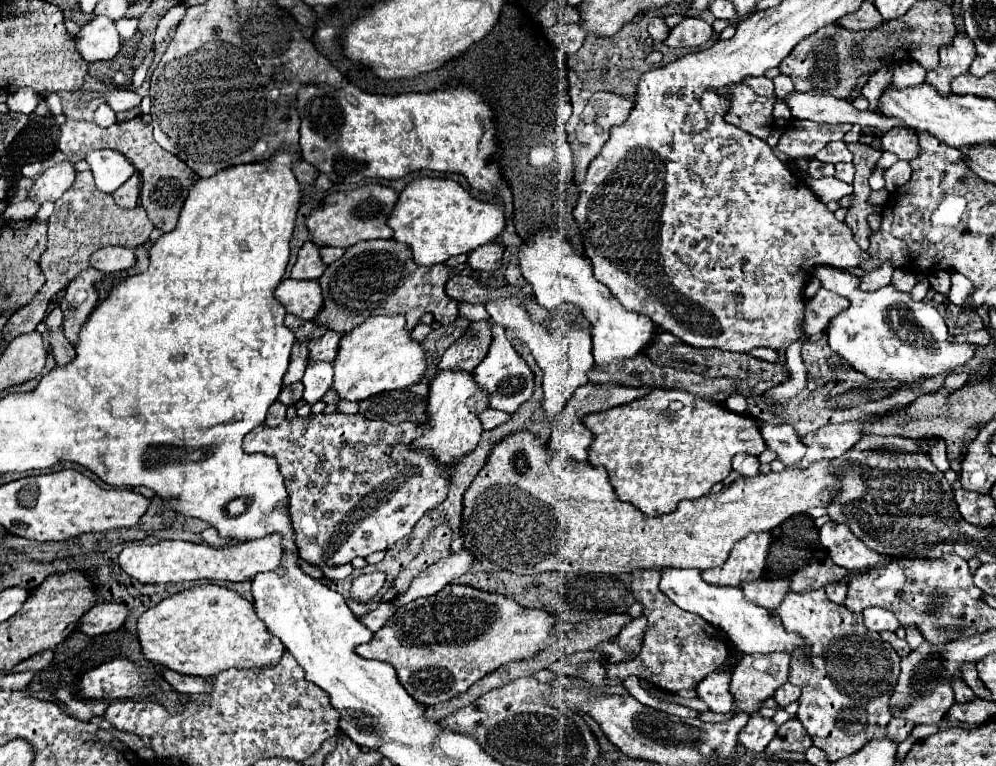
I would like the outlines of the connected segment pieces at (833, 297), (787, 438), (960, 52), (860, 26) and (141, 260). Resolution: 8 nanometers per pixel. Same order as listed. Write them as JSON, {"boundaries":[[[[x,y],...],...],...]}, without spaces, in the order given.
{"boundaries":[[[[820,288],[818,294],[806,304],[804,322],[800,328],[810,338],[818,338],[826,330],[826,324],[830,324],[830,320],[836,316],[836,312],[842,312],[842,308],[846,306],[848,306],[848,300],[844,296],[838,296],[826,288]]],[[[762,424],[762,438],[770,450],[778,454],[778,460],[786,466],[800,462],[800,458],[806,452],[806,446],[796,436],[794,428],[788,424],[774,426],[774,424]]],[[[956,32],[952,44],[940,48],[940,64],[932,72],[928,72],[926,82],[932,84],[942,96],[948,96],[950,80],[968,72],[972,60],[974,60],[972,40],[966,34]]],[[[864,2],[856,12],[842,16],[836,24],[846,30],[872,30],[878,24],[882,24],[882,16],[874,8],[874,4]]],[[[146,244],[138,246],[138,248],[134,248],[134,252],[136,252],[136,264],[128,270],[130,276],[132,274],[142,274],[148,268],[148,246]]]]}

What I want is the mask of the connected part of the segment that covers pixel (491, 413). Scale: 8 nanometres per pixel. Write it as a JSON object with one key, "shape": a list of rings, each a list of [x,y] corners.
{"shape":[[[486,408],[484,412],[480,412],[480,422],[482,422],[482,426],[484,426],[484,430],[492,430],[492,428],[496,428],[496,426],[500,426],[500,424],[504,424],[508,418],[510,418],[510,414],[506,414],[506,412],[500,412],[500,410],[492,410],[492,408]]]}

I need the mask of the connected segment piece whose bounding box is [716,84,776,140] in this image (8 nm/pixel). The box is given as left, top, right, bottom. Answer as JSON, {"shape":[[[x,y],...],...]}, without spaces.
{"shape":[[[732,84],[726,88],[716,90],[718,94],[728,96],[730,108],[726,112],[726,122],[766,140],[770,132],[774,130],[774,118],[772,118],[772,106],[776,102],[776,96],[760,96],[746,84]]]}

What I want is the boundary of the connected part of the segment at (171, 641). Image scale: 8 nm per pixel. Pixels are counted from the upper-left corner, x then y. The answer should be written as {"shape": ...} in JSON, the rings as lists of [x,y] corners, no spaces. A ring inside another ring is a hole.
{"shape":[[[212,584],[184,590],[146,610],[138,618],[136,638],[148,662],[202,678],[212,678],[228,668],[250,670],[276,664],[284,654],[280,640],[268,632],[246,598]]]}

